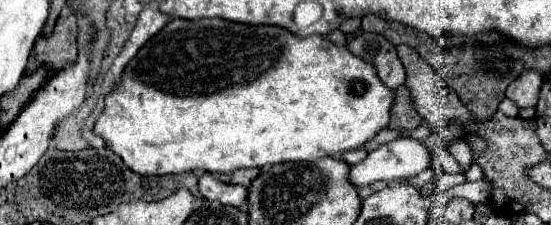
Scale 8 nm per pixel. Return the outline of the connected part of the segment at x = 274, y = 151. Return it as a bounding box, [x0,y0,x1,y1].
[95,18,393,176]

